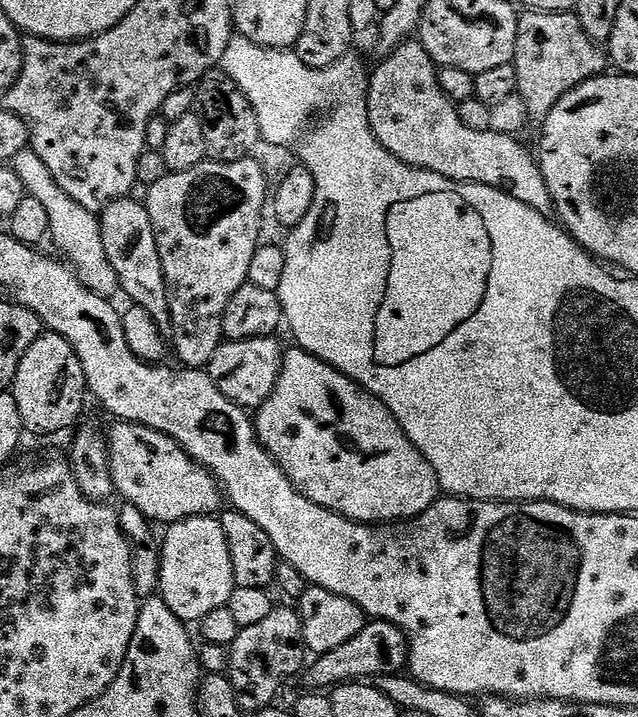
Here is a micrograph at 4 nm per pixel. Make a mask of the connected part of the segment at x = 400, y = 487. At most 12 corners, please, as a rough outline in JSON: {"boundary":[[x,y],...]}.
{"boundary":[[299,346],[259,441],[310,502],[359,524],[441,495],[398,418]]}

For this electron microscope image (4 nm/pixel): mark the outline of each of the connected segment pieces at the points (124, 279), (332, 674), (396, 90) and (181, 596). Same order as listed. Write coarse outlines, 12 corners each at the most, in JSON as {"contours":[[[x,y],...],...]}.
{"contours":[[[133,198],[99,213],[102,246],[125,292],[172,327],[150,214]],[[368,622],[338,650],[316,656],[302,680],[328,690],[353,678],[398,674],[403,628]],[[405,42],[368,81],[394,158],[485,184],[545,214],[552,195],[516,136],[475,132]],[[215,515],[167,525],[159,599],[179,620],[225,607],[236,586]]]}

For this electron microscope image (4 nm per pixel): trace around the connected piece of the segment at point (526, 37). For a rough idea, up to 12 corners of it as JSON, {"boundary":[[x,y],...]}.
{"boundary":[[528,10],[516,84],[529,117],[605,75],[605,49],[572,12]]}

